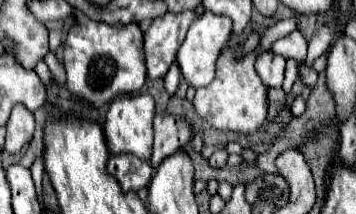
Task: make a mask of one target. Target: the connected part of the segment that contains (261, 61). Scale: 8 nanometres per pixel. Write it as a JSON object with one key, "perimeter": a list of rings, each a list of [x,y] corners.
{"perimeter":[[[271,50],[263,52],[257,62],[255,62],[255,70],[261,78],[261,82],[269,88],[281,88],[283,84],[283,70],[285,70],[285,58],[279,54],[273,54]]]}

